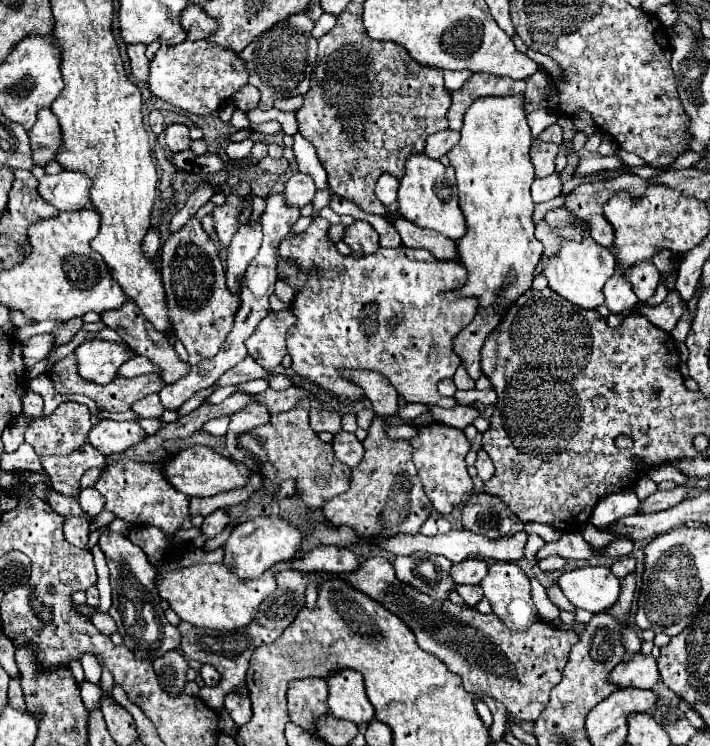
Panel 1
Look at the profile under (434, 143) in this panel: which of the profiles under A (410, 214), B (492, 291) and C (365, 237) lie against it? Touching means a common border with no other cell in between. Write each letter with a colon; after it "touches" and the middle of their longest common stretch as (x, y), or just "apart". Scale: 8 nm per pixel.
A: touches (431, 157)
B: touches (456, 143)
C: apart

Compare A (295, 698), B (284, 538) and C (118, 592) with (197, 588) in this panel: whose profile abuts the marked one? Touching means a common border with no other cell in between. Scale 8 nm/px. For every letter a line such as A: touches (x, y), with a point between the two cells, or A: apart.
A: apart
B: touches (254, 577)
C: touches (156, 586)

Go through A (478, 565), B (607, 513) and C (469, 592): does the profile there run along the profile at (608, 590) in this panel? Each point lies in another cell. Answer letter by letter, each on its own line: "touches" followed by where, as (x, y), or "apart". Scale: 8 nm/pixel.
A: apart
B: apart
C: apart

